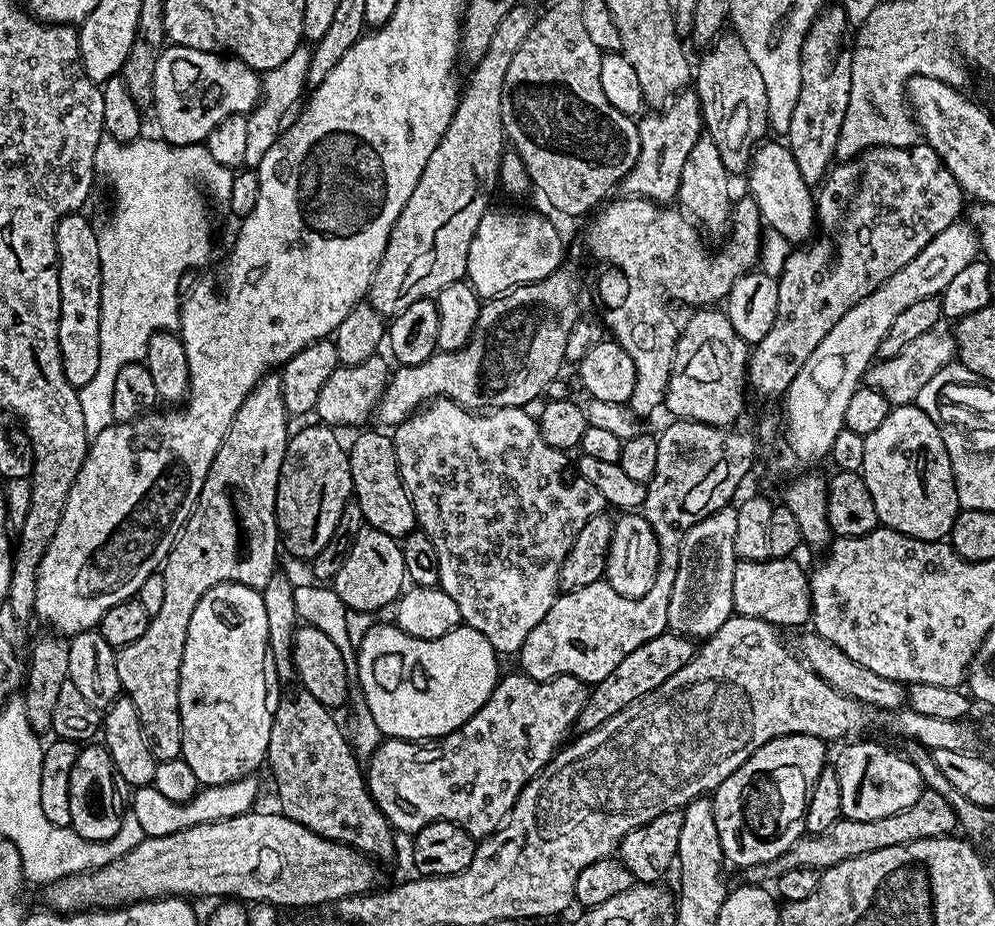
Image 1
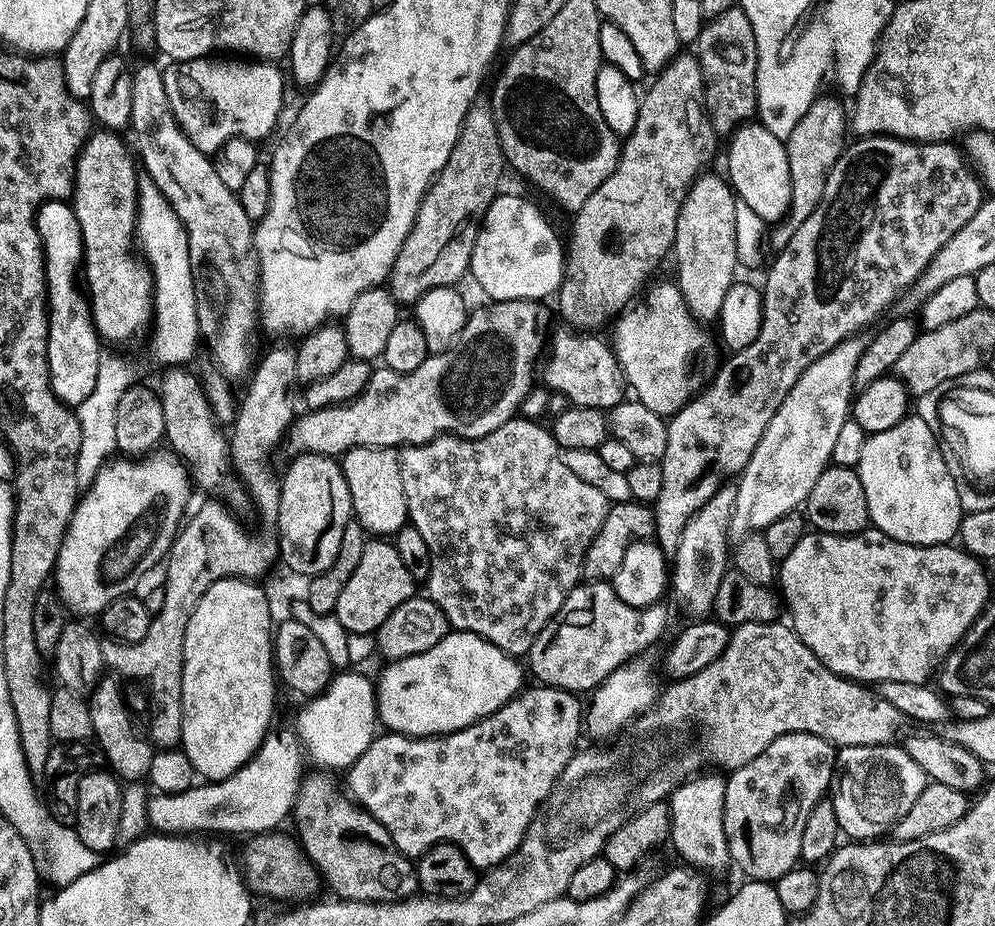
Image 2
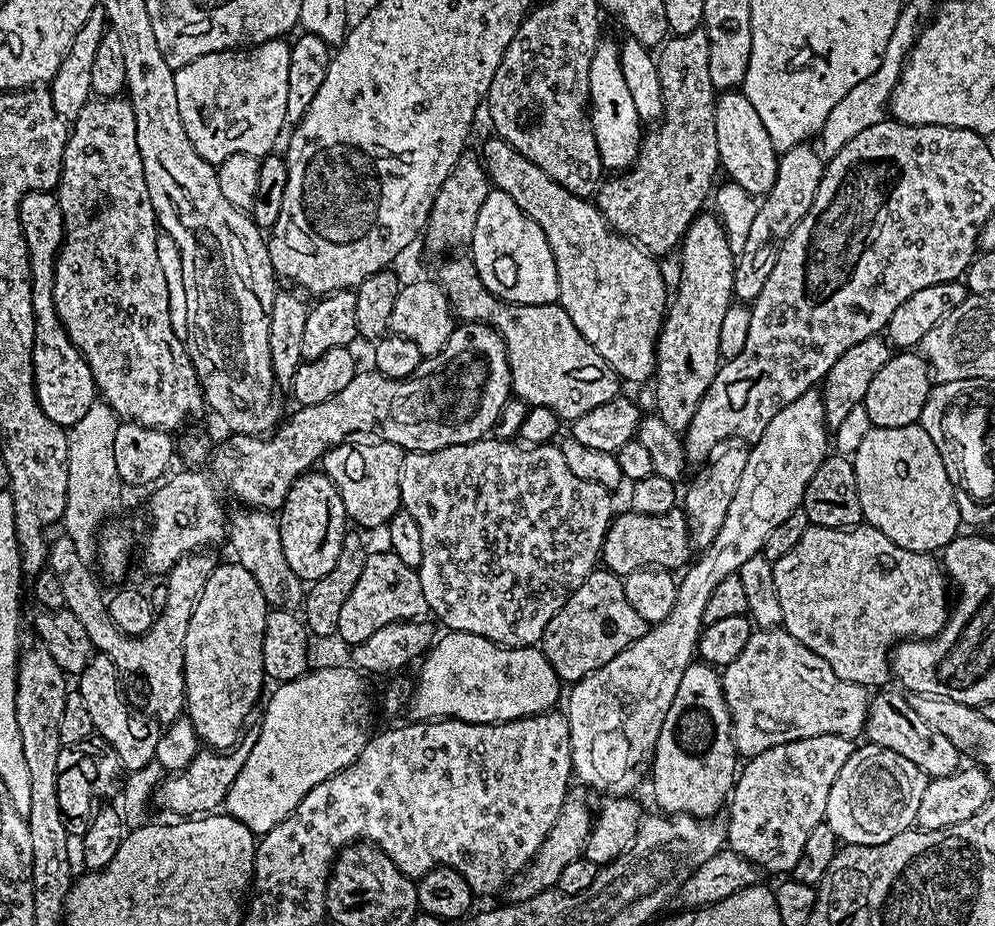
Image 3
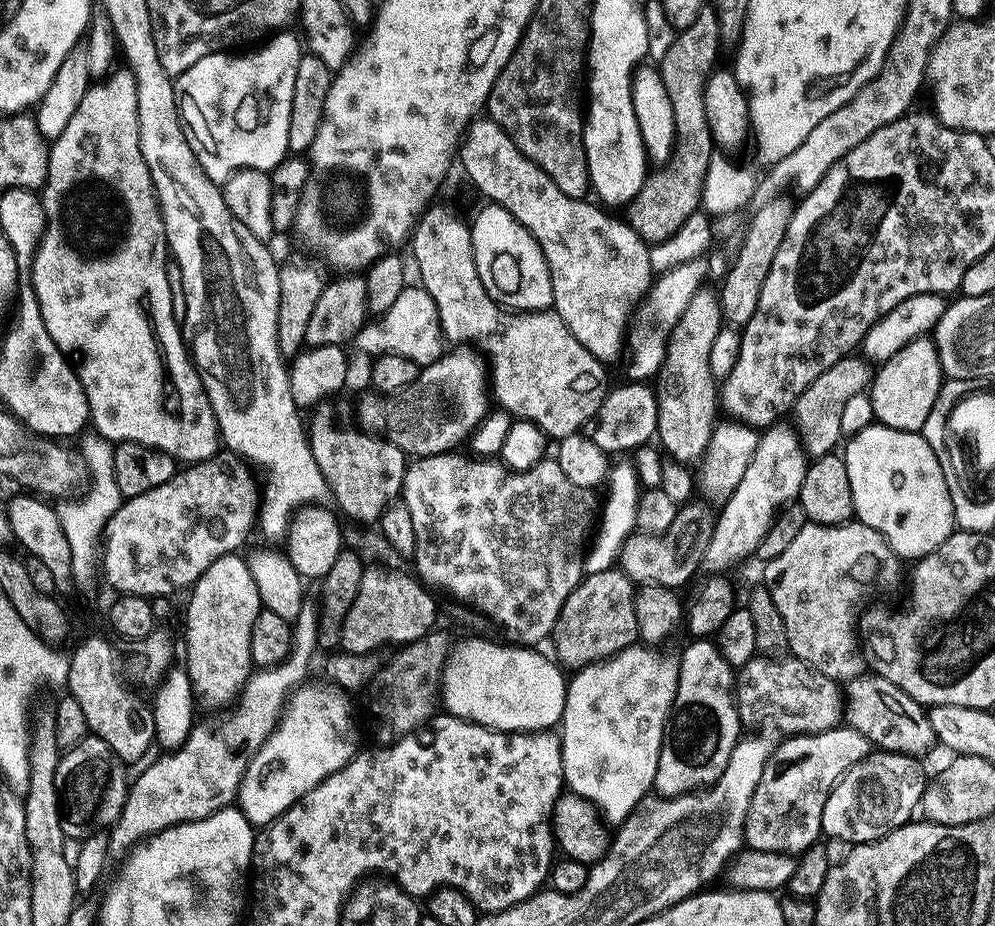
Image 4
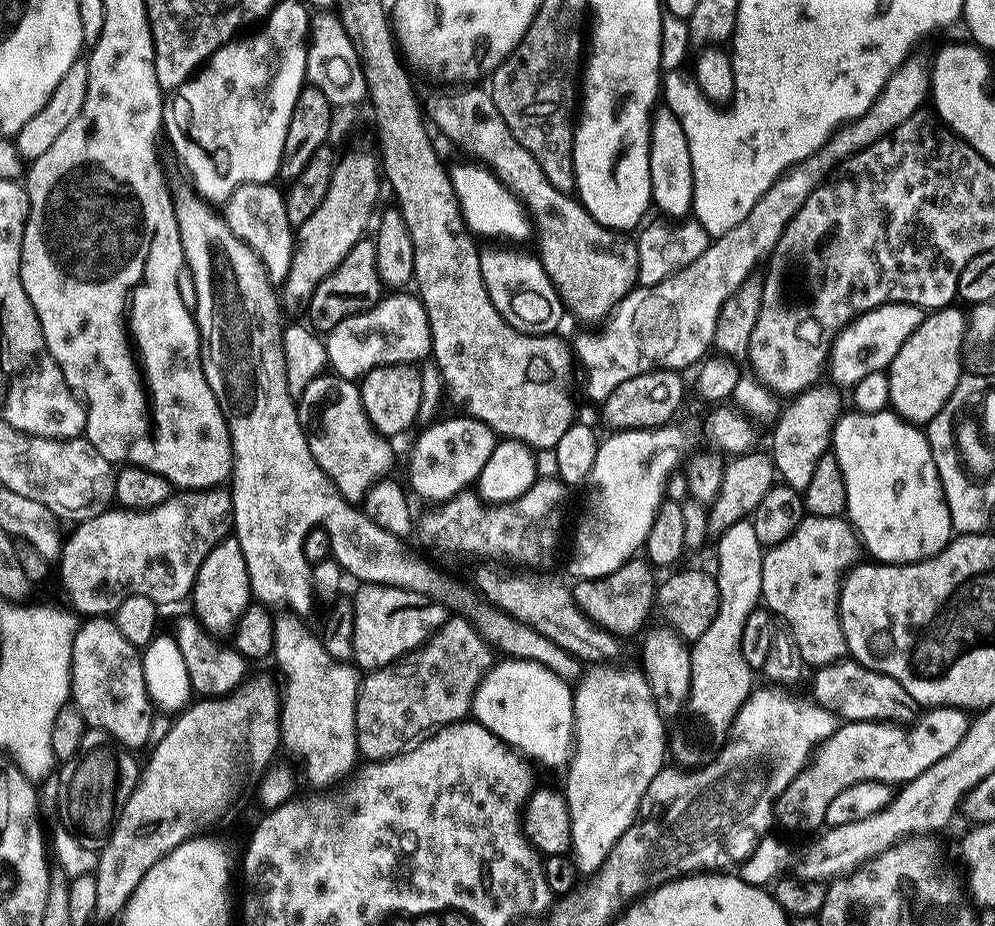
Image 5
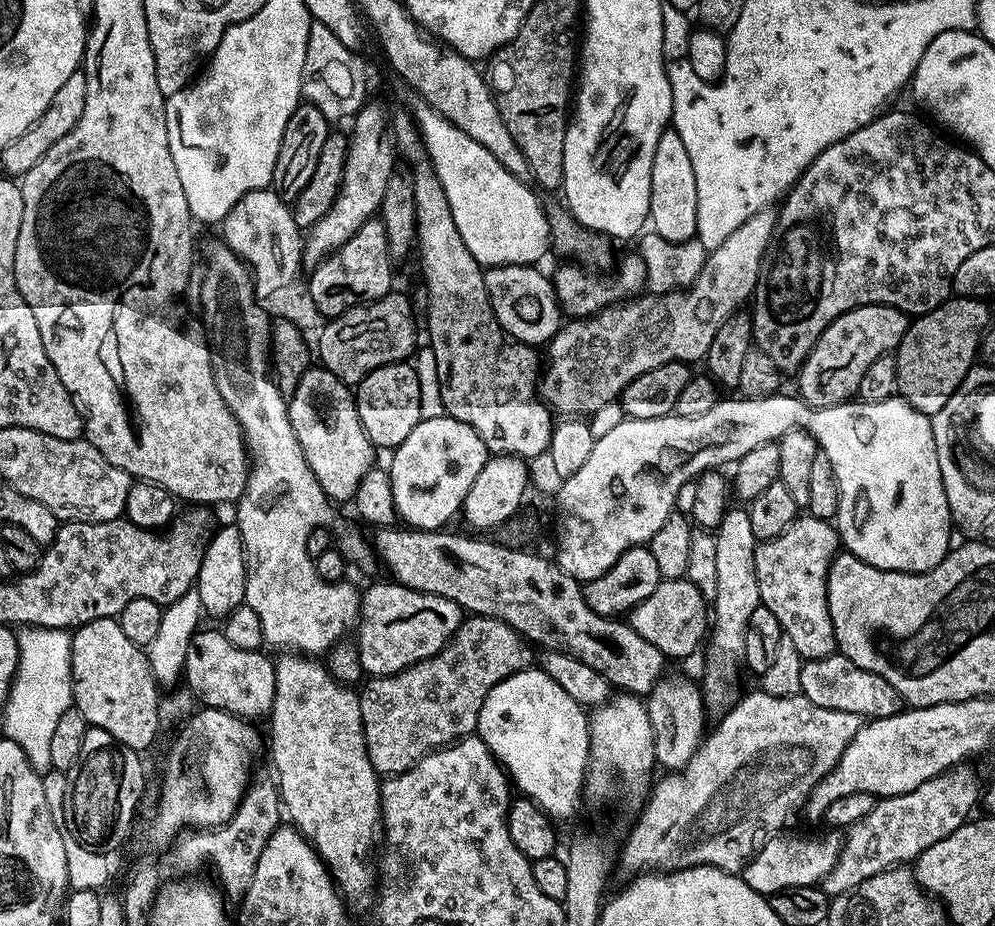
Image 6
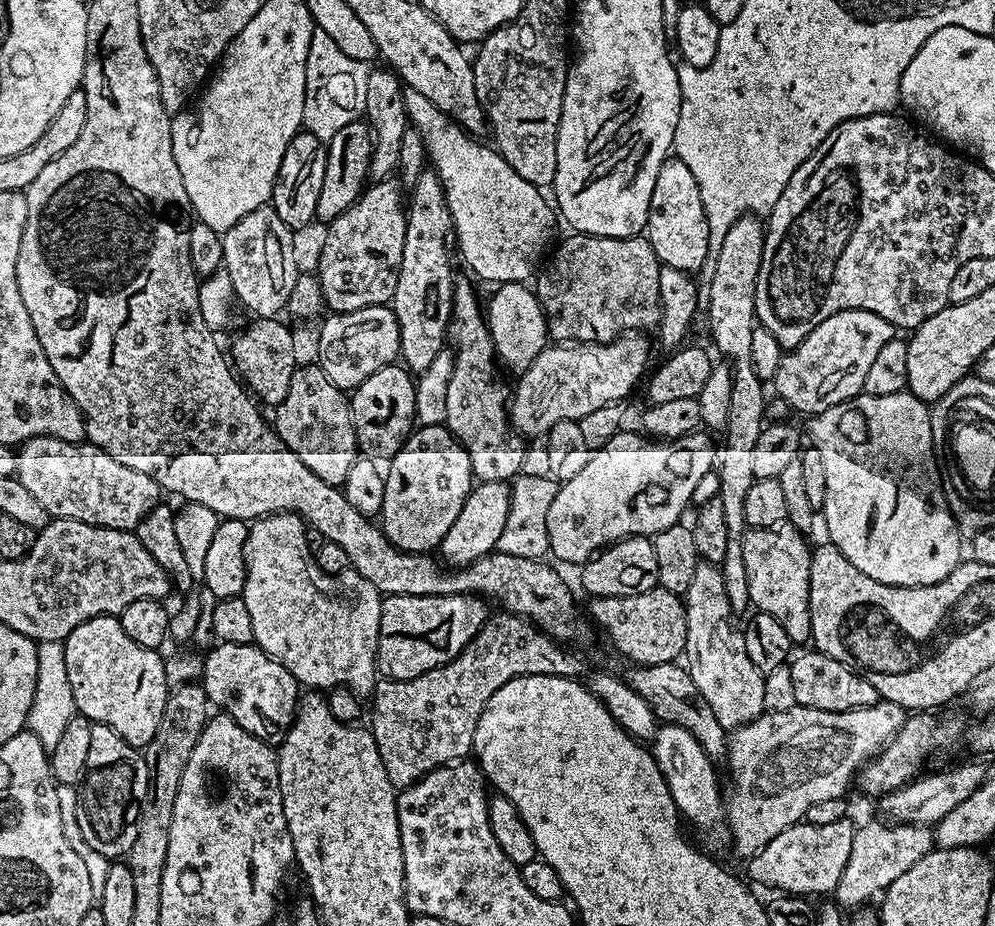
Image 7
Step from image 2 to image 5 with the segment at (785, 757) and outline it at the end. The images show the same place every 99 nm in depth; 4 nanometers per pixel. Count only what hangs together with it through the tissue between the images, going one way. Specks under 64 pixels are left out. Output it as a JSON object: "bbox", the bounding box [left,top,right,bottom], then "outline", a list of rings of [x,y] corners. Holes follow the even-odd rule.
{"bbox":[774,706,970,833],"outline":[[[936,706],[925,712],[928,713],[925,716],[923,713],[915,723],[905,728],[871,720],[841,723],[836,731],[815,749],[811,759],[801,767],[800,771],[792,777],[792,781],[776,797],[774,820],[777,820],[788,832],[813,831],[812,833],[815,833],[825,827],[826,810],[830,810],[830,802],[834,802],[834,798],[838,798],[838,794],[842,794],[842,790],[866,780],[881,780],[884,783],[900,786],[918,778],[918,774],[930,770],[930,766],[934,766],[934,762],[946,758],[946,754],[950,754],[950,750],[954,750],[954,746],[958,746],[958,742],[962,742],[970,720],[959,708]]]}

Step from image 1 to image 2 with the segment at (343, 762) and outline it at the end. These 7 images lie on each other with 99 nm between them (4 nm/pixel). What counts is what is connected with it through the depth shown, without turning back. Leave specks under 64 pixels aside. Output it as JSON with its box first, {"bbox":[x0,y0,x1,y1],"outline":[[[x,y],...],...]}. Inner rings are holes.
{"bbox":[294,770,417,902],"outline":[[[312,770],[303,777],[300,789],[297,791],[294,807],[296,828],[300,831],[299,843],[307,857],[316,866],[317,872],[325,885],[333,888],[335,895],[341,900],[361,900],[362,902],[394,902],[405,900],[407,896],[417,895],[416,865],[407,856],[403,856],[394,846],[394,838],[378,822],[378,818],[371,816],[367,810],[361,808],[351,795],[346,794],[343,787],[336,785],[331,771]]]}

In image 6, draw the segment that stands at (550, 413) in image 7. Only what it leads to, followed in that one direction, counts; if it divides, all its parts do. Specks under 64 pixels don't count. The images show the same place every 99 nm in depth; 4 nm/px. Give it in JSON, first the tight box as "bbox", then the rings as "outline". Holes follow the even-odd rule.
{"bbox":[538,207,777,418],"outline":[[[771,207],[763,208],[758,214],[754,214],[750,218],[746,218],[746,222],[742,222],[742,226],[738,226],[738,230],[734,230],[734,234],[730,234],[730,238],[726,238],[726,242],[722,242],[722,246],[718,246],[713,252],[707,253],[707,260],[702,266],[701,273],[686,290],[671,292],[668,295],[651,295],[641,294],[627,302],[621,303],[619,306],[611,308],[603,308],[601,312],[587,318],[572,318],[556,331],[556,335],[548,341],[546,351],[548,351],[548,365],[543,365],[542,375],[538,380],[538,396],[548,405],[553,413],[567,414],[572,418],[584,418],[589,414],[600,411],[602,407],[609,407],[619,397],[620,392],[630,382],[634,382],[634,378],[638,378],[638,374],[646,374],[646,370],[654,370],[658,366],[662,366],[666,362],[674,362],[675,360],[683,360],[685,362],[703,361],[705,354],[710,350],[710,342],[714,342],[714,334],[718,334],[718,330],[722,326],[722,322],[726,322],[729,316],[733,315],[741,307],[740,304],[744,299],[751,297],[756,290],[756,283],[760,277],[760,266],[764,263],[764,257],[768,254],[768,245],[772,243],[776,235],[776,217],[777,213]]]}

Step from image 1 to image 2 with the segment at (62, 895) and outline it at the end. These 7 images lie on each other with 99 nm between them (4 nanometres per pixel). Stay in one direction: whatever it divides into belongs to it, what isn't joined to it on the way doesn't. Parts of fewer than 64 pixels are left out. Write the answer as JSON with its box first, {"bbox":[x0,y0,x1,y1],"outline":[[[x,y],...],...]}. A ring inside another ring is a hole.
{"bbox":[242,830,322,902],"outline":[[[280,830],[253,835],[244,848],[242,876],[253,893],[273,896],[276,900],[304,902],[322,888],[322,879],[315,864],[308,859],[303,847],[295,839],[283,836]]]}

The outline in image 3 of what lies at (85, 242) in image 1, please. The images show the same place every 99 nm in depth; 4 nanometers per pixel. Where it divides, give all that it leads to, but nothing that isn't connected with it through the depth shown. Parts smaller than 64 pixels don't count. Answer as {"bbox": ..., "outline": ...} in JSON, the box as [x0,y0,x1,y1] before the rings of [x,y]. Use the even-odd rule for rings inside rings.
{"bbox":[20,192,98,426],"outline":[[[28,192],[20,200],[20,229],[24,232],[24,241],[28,247],[28,261],[32,275],[32,313],[34,314],[34,338],[32,342],[32,373],[36,383],[36,401],[42,406],[46,418],[50,422],[70,426],[90,410],[92,404],[97,403],[98,389],[90,366],[84,356],[72,344],[66,334],[64,324],[58,318],[54,306],[54,270],[56,269],[56,255],[60,252],[60,243],[64,241],[64,219],[60,204],[52,192]]]}

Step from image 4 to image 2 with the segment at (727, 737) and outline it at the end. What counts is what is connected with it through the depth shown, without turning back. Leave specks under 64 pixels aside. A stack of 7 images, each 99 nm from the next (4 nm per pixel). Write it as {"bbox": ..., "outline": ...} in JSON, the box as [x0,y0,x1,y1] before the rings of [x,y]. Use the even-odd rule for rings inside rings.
{"bbox":[667,774,732,872],"outline":[[[696,774],[679,784],[672,791],[667,801],[672,819],[671,847],[676,847],[677,852],[684,860],[687,867],[697,870],[713,868],[716,872],[724,872],[732,864],[730,846],[726,842],[724,829],[724,799],[726,798],[726,780],[723,775],[704,776]]]}

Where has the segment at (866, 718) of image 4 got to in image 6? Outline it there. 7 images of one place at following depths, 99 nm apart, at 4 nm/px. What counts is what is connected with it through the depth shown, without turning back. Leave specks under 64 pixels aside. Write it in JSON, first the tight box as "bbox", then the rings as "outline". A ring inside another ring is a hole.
{"bbox":[799,654,902,720],"outline":[[[839,654],[804,661],[800,671],[799,695],[814,702],[814,706],[858,714],[868,720],[881,720],[901,711],[902,708],[898,690],[894,690],[894,686],[890,686],[886,678],[854,666],[854,662]]]}

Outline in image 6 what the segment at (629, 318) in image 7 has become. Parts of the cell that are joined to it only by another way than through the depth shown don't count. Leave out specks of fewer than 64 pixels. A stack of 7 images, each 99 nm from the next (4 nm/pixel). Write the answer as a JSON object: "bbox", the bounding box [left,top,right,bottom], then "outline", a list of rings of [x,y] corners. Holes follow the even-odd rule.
{"bbox":[551,250,647,318],"outline":[[[632,250],[629,256],[619,257],[618,263],[607,274],[601,274],[596,270],[589,270],[575,262],[564,262],[556,273],[551,273],[552,288],[556,291],[556,302],[560,305],[560,311],[568,318],[587,318],[601,312],[603,308],[611,308],[621,302],[627,302],[645,291],[647,282],[646,265],[639,251]]]}

